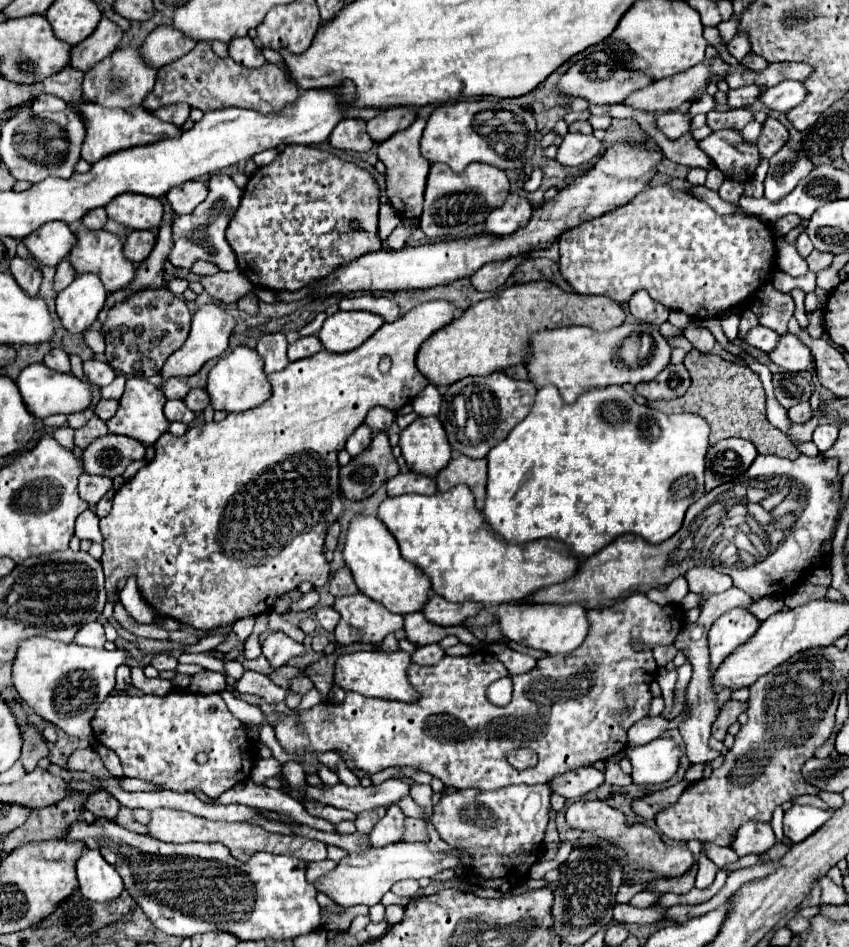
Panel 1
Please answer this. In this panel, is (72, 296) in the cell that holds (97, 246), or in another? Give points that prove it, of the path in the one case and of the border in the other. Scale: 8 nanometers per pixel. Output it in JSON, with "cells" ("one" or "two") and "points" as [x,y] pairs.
{"cells":"two","points":[[77,275],[89,273],[95,274],[102,281],[102,284],[104,285],[104,288],[106,289],[106,292],[108,294]]}

